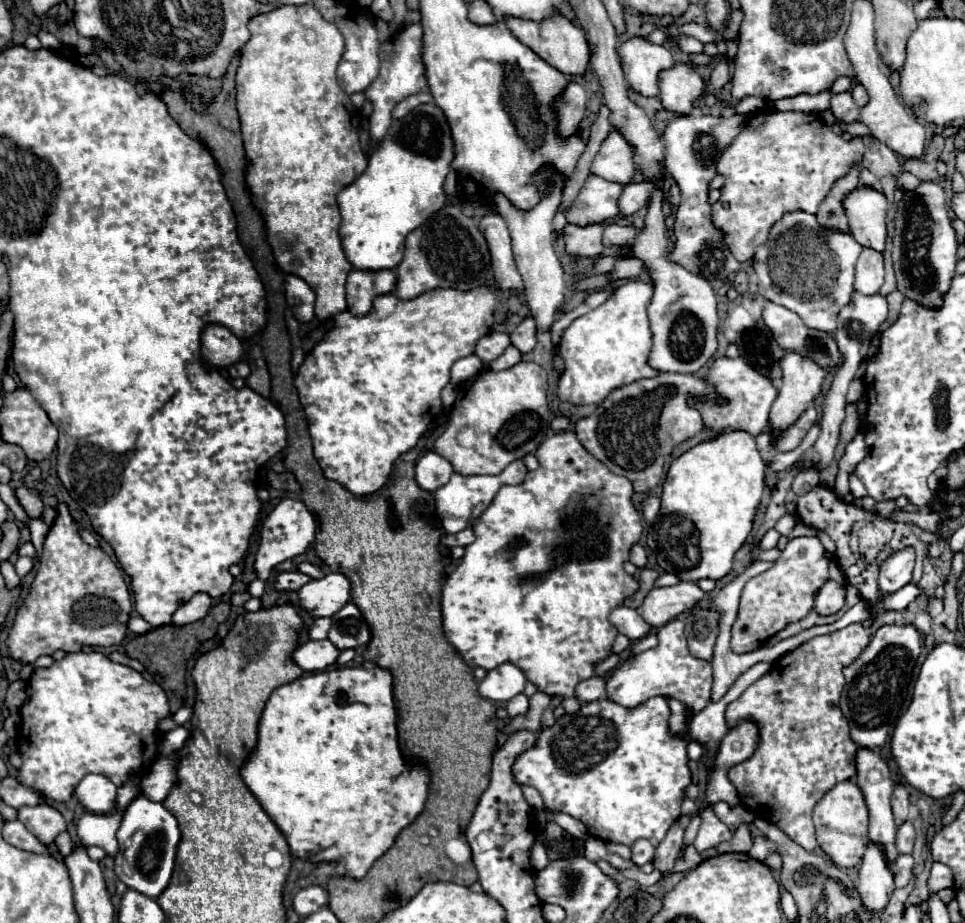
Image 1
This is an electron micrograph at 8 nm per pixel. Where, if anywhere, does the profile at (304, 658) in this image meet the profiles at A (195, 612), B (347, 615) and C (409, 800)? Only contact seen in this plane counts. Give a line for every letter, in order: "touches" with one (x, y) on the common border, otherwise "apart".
A: apart
B: touches (333, 644)
C: touches (319, 670)

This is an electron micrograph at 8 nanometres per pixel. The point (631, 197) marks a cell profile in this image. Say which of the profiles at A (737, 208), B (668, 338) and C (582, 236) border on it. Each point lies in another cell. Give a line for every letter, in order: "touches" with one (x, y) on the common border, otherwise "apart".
A: apart
B: touches (651, 196)
C: apart

